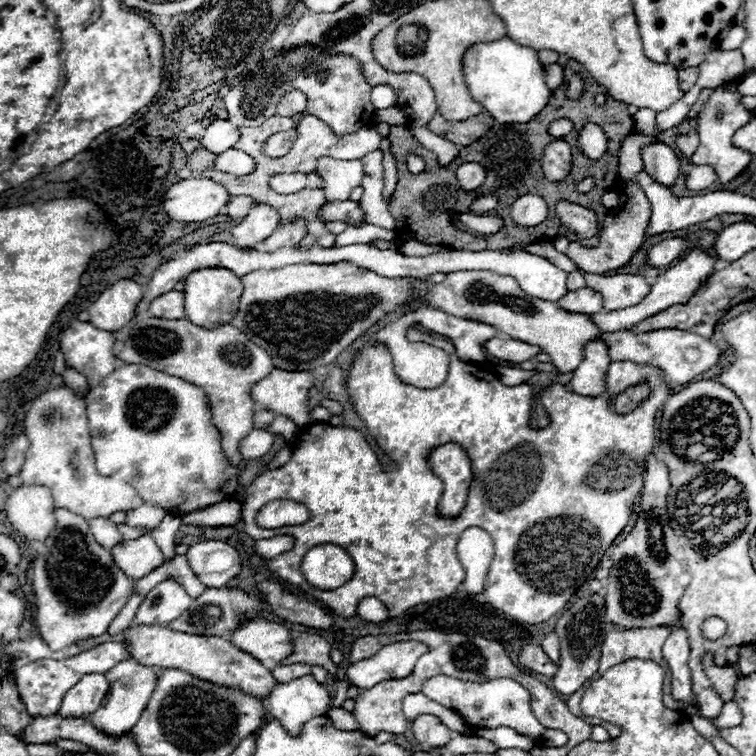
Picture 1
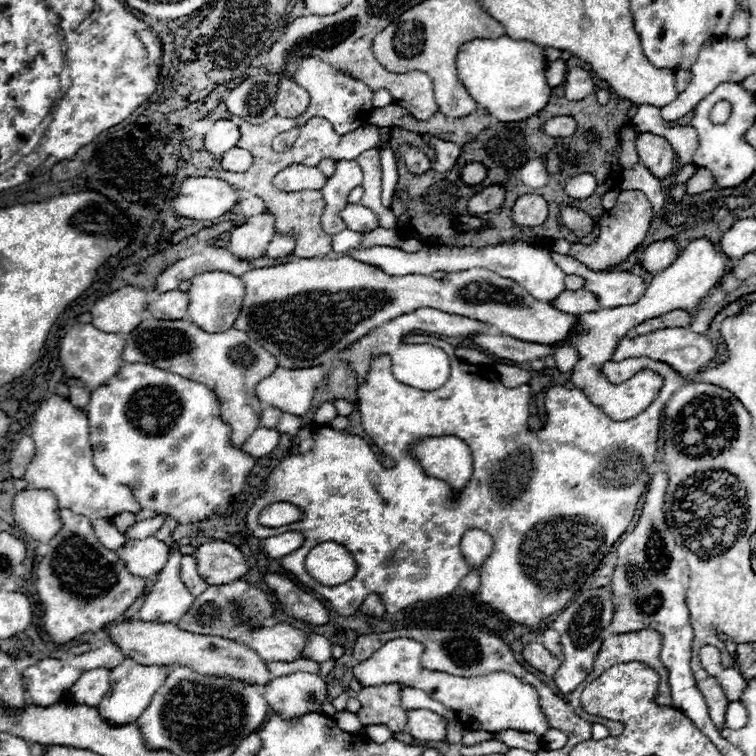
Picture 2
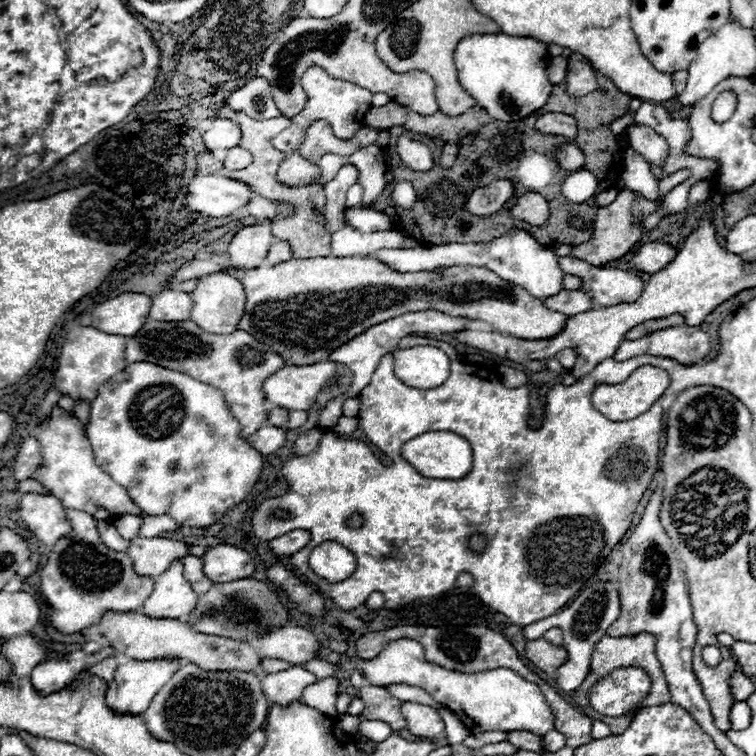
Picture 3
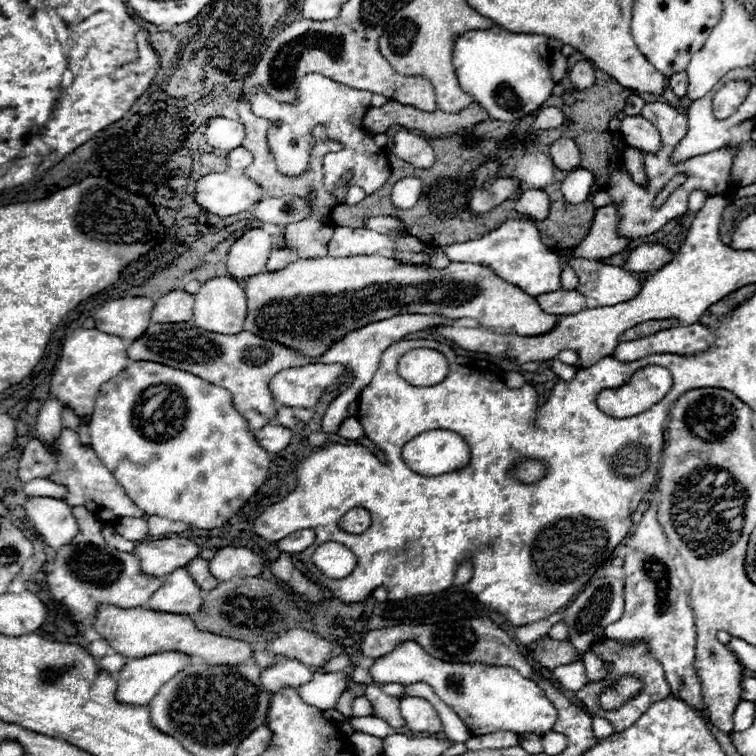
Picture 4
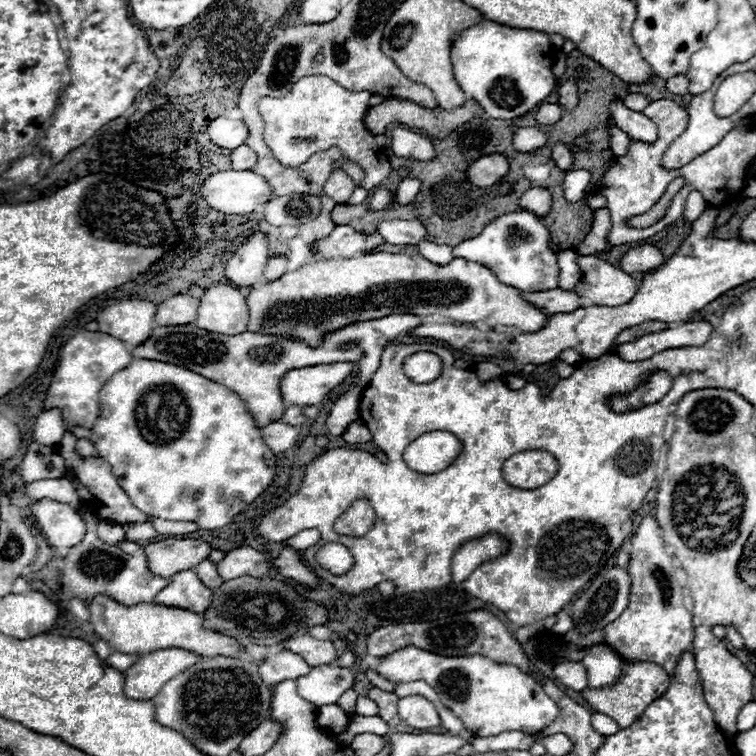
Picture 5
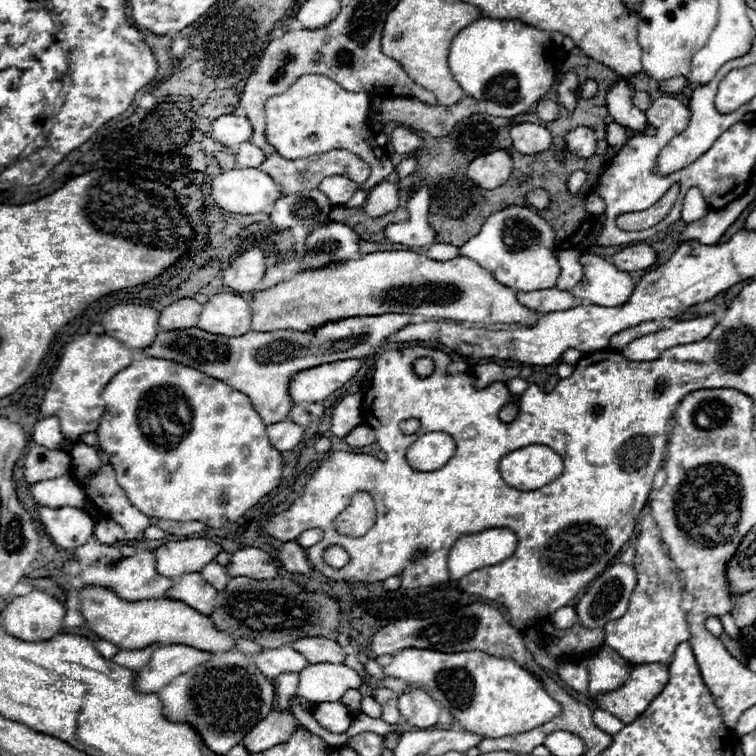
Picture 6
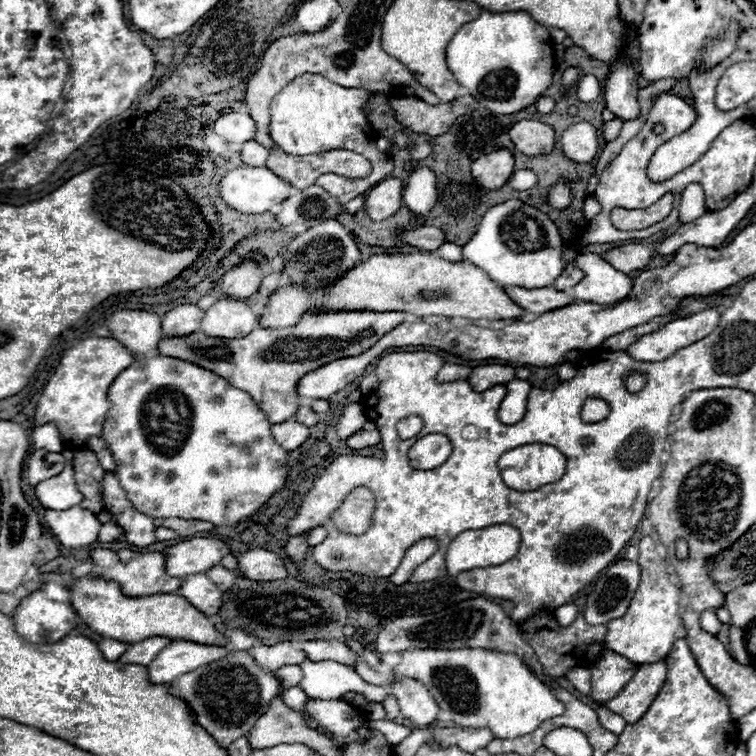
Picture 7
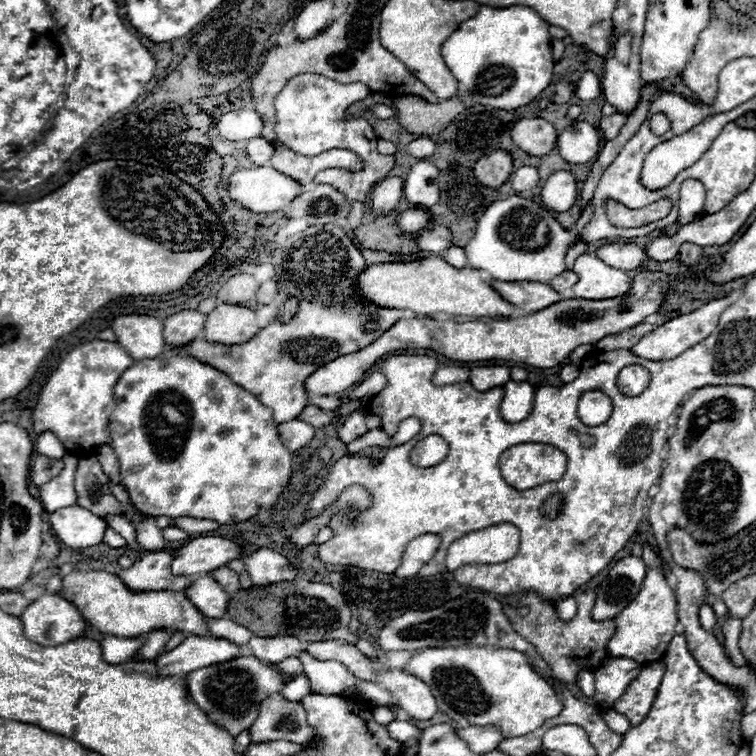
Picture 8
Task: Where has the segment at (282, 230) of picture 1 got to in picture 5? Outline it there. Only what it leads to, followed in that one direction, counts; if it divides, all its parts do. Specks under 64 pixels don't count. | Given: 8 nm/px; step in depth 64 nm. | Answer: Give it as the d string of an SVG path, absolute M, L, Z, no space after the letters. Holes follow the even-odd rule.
M274 256L268 260L268 266L264 270L264 280L266 282L272 282L272 280L278 280L284 272L286 272L286 264L288 260L284 256Z

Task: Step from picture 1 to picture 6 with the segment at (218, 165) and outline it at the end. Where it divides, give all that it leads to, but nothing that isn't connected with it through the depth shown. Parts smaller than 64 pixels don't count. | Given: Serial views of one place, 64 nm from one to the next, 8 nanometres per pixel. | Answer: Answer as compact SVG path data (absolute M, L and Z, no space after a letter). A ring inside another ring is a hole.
M252 142L240 144L236 162L238 162L238 166L244 166L244 168L258 168L264 162L264 152L258 146L254 146Z

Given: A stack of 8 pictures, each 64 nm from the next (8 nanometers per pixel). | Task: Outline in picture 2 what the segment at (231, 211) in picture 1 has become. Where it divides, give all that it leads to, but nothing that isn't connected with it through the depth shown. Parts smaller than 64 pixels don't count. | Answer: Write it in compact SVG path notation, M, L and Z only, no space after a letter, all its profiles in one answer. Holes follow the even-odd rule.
M244 196L244 200L240 200L240 204L234 208L236 212L242 212L244 216L258 216L262 212L266 212L266 204L264 200L260 200L258 196Z

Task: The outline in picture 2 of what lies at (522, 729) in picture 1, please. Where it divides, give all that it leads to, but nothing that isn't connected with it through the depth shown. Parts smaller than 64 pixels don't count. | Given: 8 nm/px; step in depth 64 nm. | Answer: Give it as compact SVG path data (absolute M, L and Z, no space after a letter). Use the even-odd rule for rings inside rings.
M396 638L392 642L386 642L378 652L374 652L368 660L354 666L354 676L364 686L378 686L378 684L404 684L414 686L430 694L430 698L438 700L458 714L460 724L466 730L486 730L486 732L500 732L506 730L506 726L520 726L516 730L522 732L534 732L536 736L542 736L548 732L550 724L546 720L546 714L540 708L538 692L530 684L524 684L520 678L512 676L510 672L492 672L486 676L452 676L446 672L432 672L422 668L422 652L424 646L410 638Z

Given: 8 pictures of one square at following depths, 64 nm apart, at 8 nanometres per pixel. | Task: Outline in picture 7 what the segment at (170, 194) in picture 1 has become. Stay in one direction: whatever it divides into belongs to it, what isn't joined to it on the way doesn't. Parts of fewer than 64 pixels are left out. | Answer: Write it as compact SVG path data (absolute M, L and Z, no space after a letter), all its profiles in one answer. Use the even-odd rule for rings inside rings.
M266 166L230 170L220 182L220 196L238 212L272 212L294 194L294 188Z

